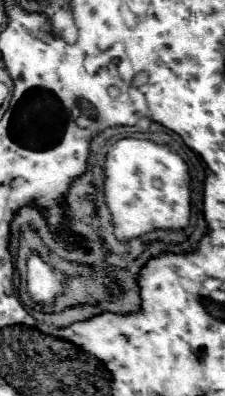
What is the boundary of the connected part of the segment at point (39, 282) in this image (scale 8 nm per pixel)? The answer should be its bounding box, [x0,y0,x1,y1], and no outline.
[27,253,67,305]

